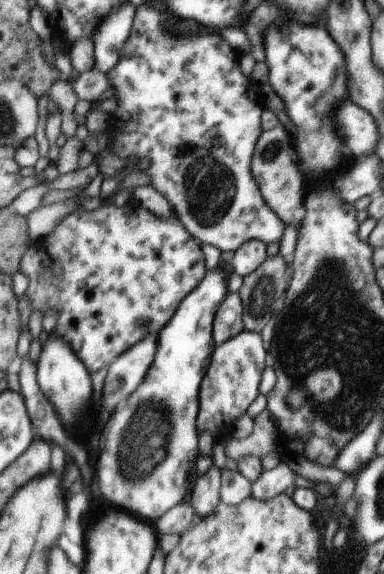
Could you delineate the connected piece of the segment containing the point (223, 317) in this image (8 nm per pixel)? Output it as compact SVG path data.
M227 291L227 295L222 299L214 319L214 331L216 345L226 342L243 331L242 311L244 305L241 303L237 292Z

